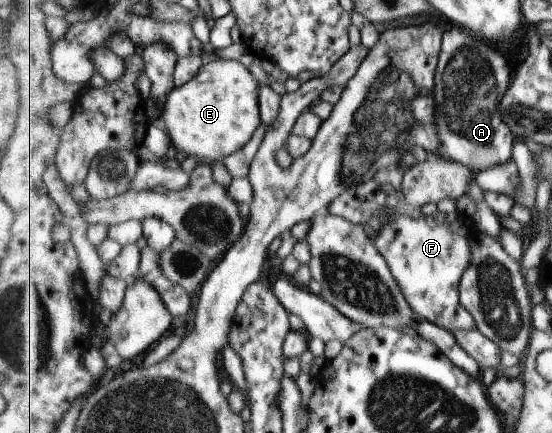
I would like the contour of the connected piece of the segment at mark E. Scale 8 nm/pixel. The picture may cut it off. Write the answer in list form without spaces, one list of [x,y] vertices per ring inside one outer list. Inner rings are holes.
[[[218,57],[204,64],[189,83],[169,91],[160,122],[181,155],[193,155],[210,164],[243,149],[261,123],[259,82],[243,63]]]

